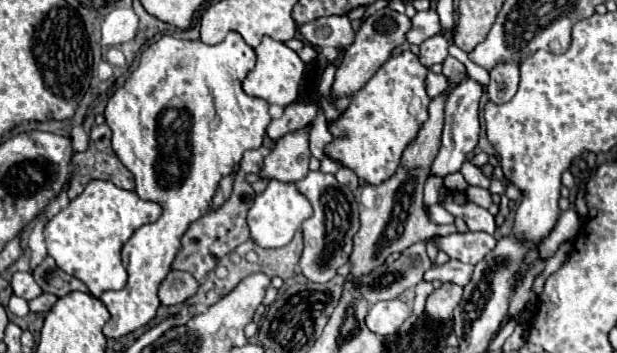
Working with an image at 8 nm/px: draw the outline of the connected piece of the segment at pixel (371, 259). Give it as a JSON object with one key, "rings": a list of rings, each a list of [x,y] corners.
{"rings":[[[447,57],[443,61],[443,75],[449,81],[449,88],[439,96],[431,99],[428,106],[429,118],[419,129],[415,141],[407,145],[401,157],[401,165],[395,171],[395,175],[387,181],[383,181],[377,187],[361,187],[359,189],[359,203],[361,203],[361,229],[353,239],[353,253],[351,253],[351,265],[353,275],[363,275],[373,271],[375,267],[385,263],[385,257],[391,253],[401,253],[403,249],[411,247],[413,243],[427,241],[433,235],[441,235],[443,227],[429,221],[425,209],[423,209],[423,183],[431,173],[431,161],[435,159],[435,153],[441,145],[441,131],[444,125],[444,108],[446,98],[455,85],[459,85],[467,71],[461,61],[455,57]]]}

